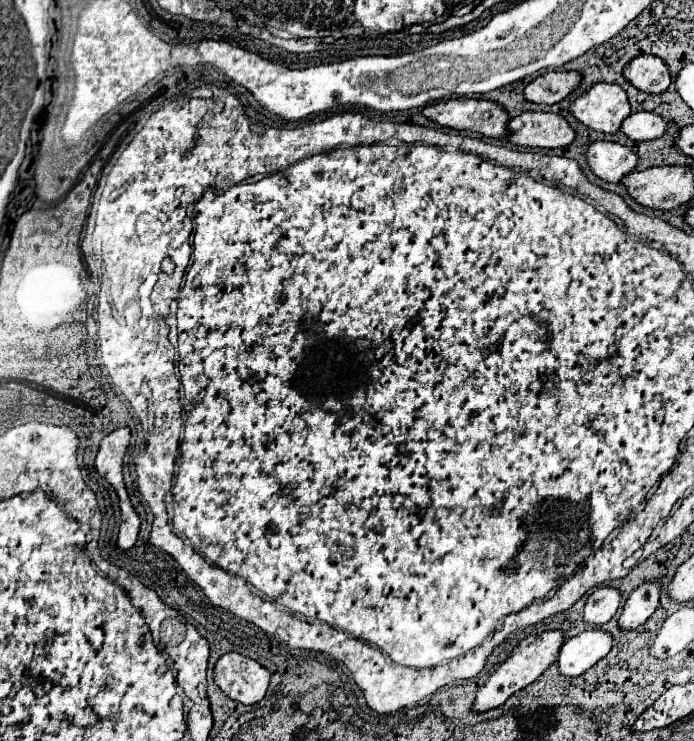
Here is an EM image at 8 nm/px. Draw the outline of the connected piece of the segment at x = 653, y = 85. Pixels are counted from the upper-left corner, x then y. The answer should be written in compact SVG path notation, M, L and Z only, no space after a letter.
M639 55L623 67L623 77L645 93L663 93L669 87L669 69L655 55Z

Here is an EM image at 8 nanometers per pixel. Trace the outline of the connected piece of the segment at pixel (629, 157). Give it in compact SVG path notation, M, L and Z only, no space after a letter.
M613 141L589 143L585 157L591 171L607 183L619 183L621 177L631 173L637 165L637 155L629 147Z

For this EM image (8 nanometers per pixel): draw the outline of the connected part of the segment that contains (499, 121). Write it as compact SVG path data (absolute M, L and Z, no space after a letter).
M447 99L427 105L423 115L441 127L473 131L485 137L503 137L509 115L493 101L485 99Z

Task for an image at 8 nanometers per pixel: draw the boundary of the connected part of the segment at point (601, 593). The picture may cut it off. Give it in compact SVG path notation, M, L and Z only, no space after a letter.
M597 587L589 595L589 599L585 603L583 621L593 625L593 627L599 627L599 625L607 623L617 613L619 601L621 601L621 595L619 595L617 589L613 589L613 587Z

